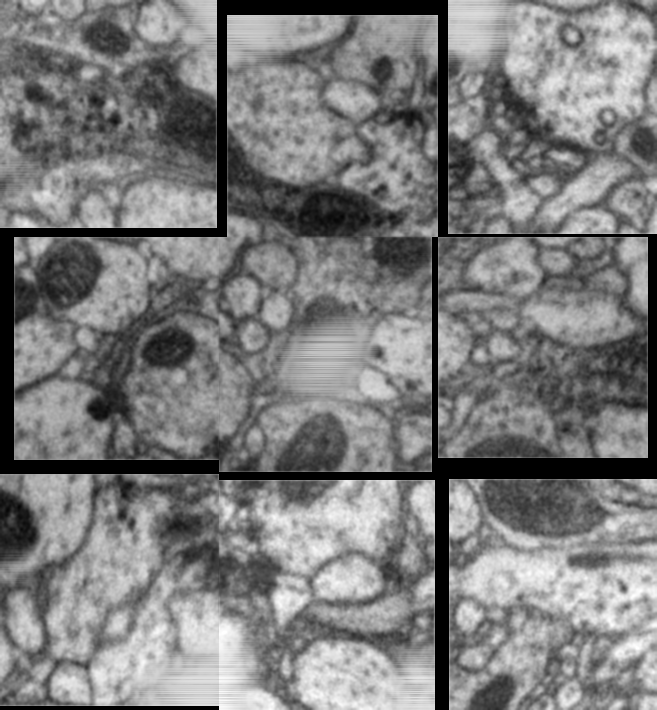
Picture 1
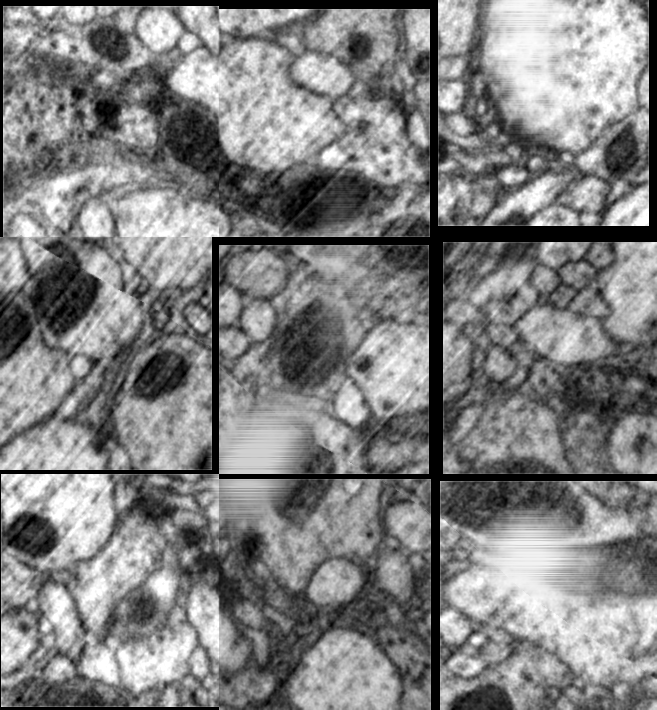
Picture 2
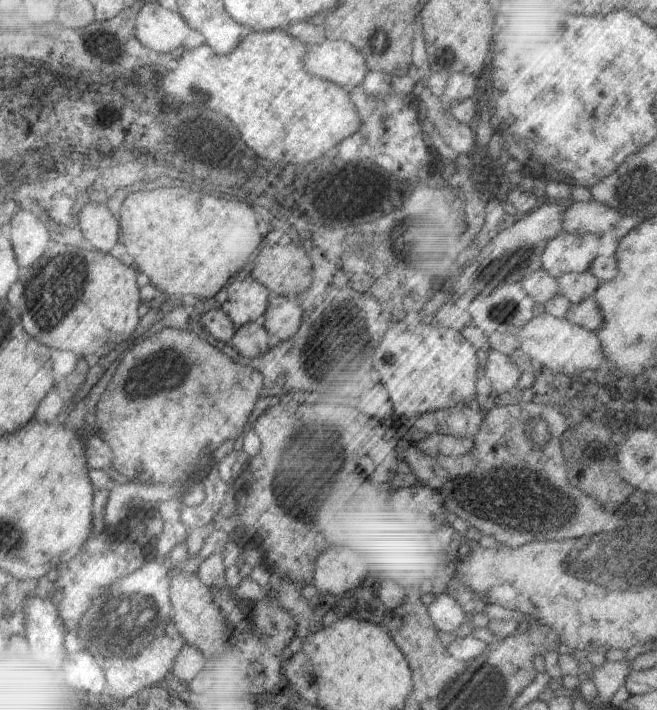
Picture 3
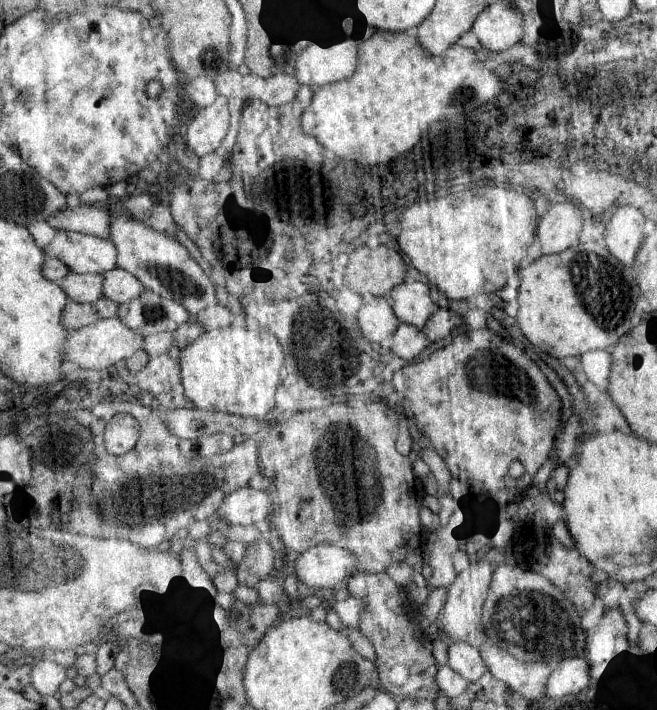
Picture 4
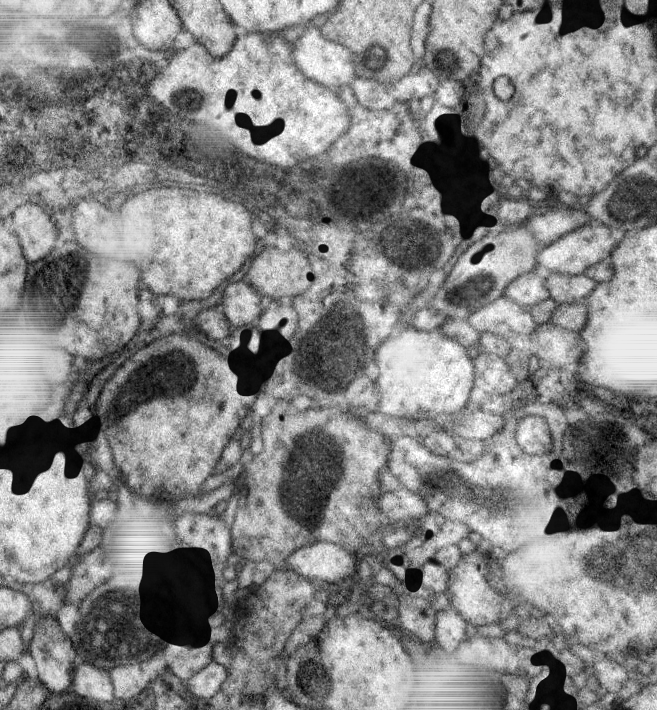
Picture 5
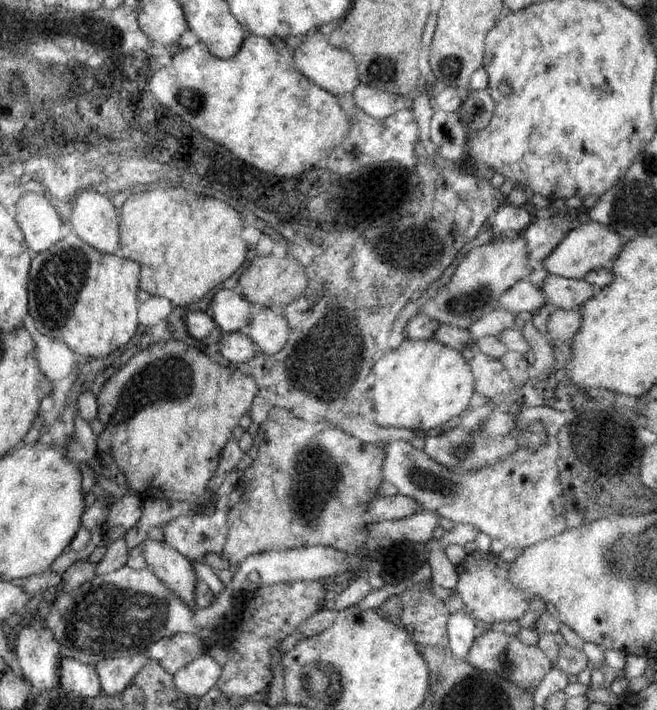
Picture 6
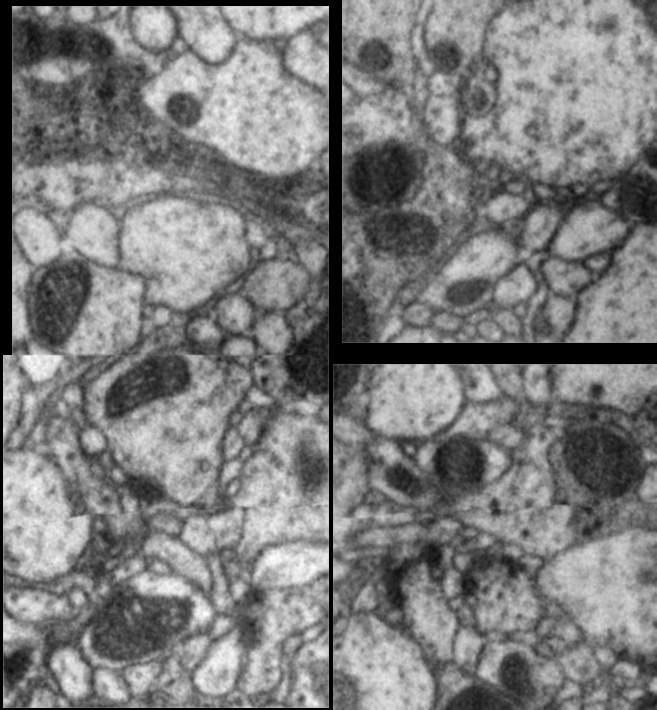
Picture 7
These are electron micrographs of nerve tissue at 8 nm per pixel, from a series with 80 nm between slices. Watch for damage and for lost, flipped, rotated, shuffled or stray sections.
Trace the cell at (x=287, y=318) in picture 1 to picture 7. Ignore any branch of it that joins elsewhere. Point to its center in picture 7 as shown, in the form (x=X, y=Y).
(x=272, y=331)

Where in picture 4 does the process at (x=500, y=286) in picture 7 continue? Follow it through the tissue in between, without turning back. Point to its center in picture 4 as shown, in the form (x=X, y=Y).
(x=119, y=287)

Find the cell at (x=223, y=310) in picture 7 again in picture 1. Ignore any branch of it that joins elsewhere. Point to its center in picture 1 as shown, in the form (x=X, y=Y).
(x=243, y=292)

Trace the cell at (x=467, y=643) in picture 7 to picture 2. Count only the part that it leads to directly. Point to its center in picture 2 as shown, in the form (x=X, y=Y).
(x=453, y=627)

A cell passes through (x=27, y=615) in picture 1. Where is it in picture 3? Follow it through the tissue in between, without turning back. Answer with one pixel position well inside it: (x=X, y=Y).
(x=45, y=632)

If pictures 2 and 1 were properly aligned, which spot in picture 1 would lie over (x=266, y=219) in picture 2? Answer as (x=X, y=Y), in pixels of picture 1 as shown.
(x=289, y=231)

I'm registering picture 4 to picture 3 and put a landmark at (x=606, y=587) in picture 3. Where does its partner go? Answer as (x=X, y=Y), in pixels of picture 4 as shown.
(x=50, y=587)

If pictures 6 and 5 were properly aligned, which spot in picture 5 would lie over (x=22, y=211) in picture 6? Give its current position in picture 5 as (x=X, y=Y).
(x=19, y=220)

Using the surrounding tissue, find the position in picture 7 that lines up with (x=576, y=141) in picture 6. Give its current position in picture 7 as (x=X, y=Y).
(x=581, y=132)

